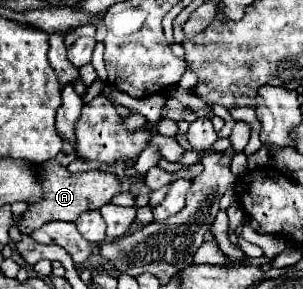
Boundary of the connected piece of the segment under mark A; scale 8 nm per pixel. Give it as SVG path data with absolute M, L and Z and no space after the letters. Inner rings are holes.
M48 161L40 165L40 181L44 187L44 197L38 203L30 203L28 211L24 213L24 219L20 223L20 233L32 233L34 229L42 227L50 221L76 221L78 215L100 209L102 205L110 203L112 197L120 193L120 179L114 173L103 171L88 171L71 173L58 161ZM74 175L74 177L72 177Z

